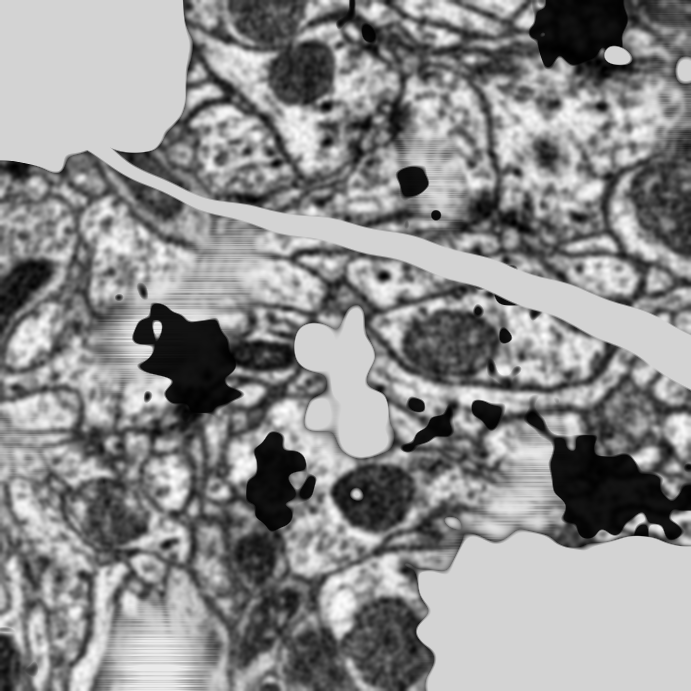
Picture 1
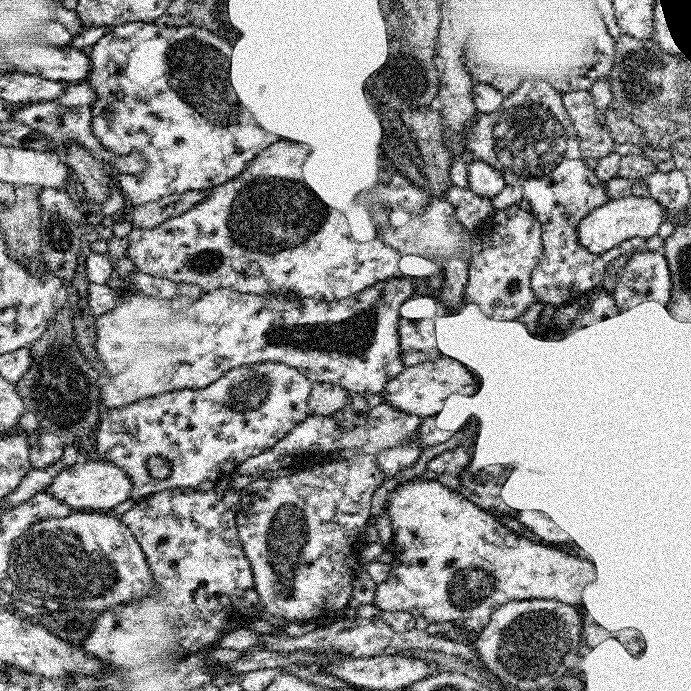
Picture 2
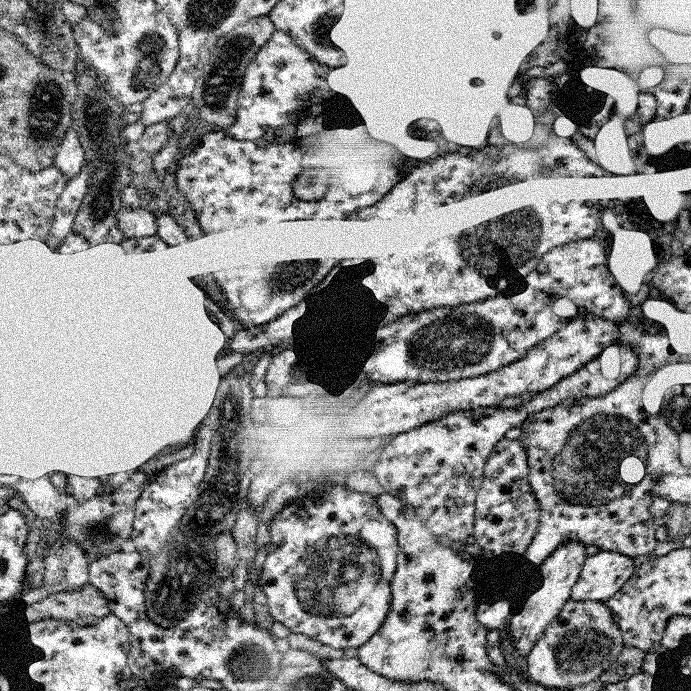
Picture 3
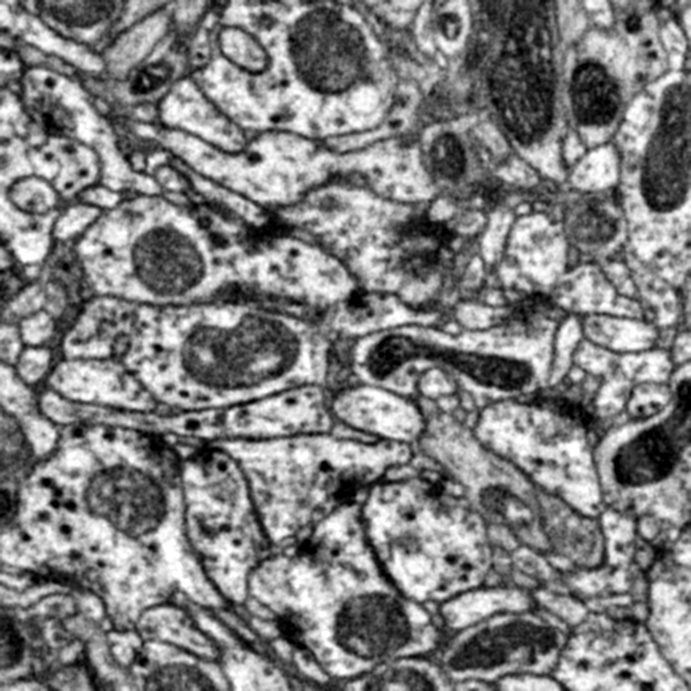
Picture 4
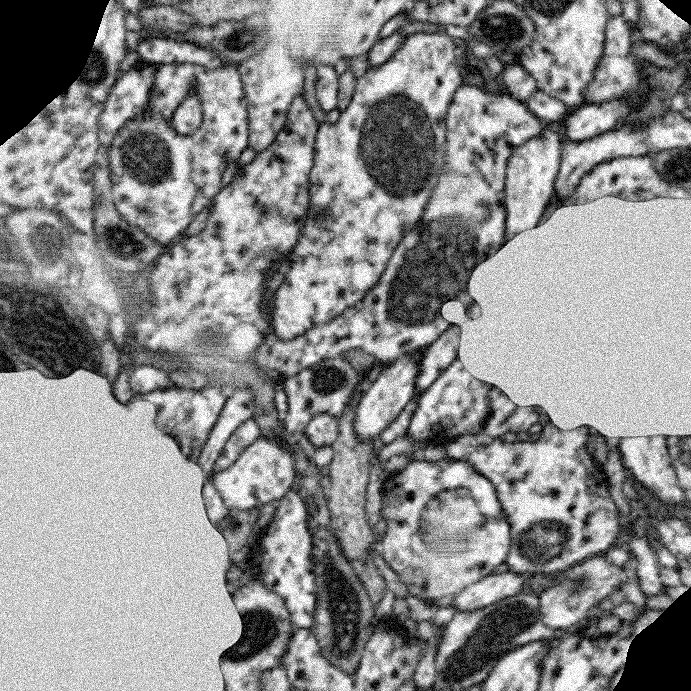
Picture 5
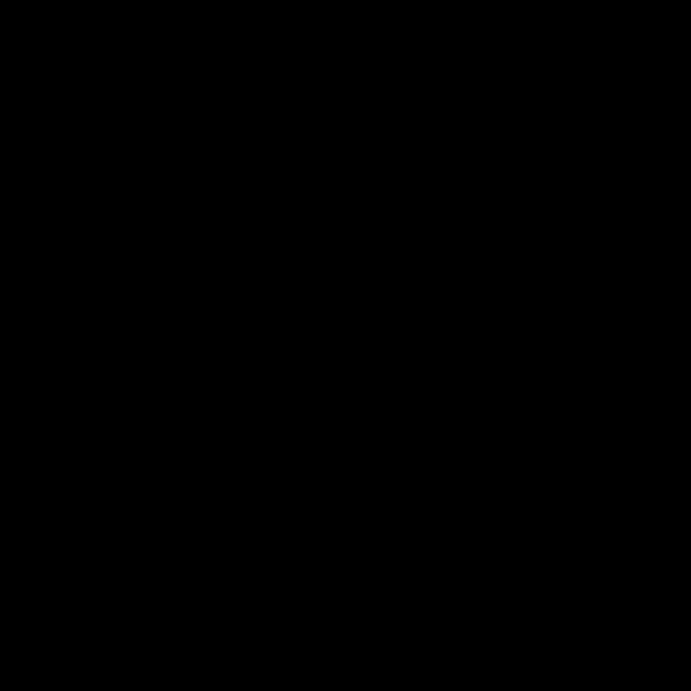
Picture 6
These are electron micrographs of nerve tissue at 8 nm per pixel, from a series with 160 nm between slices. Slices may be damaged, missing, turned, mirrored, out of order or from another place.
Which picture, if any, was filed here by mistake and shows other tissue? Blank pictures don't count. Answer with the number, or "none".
none

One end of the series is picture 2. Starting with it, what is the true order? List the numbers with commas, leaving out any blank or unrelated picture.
2, 1, 4, 5, 3

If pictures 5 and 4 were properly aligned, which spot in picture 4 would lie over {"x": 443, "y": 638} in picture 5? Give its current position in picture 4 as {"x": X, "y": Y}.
{"x": 507, "y": 610}

